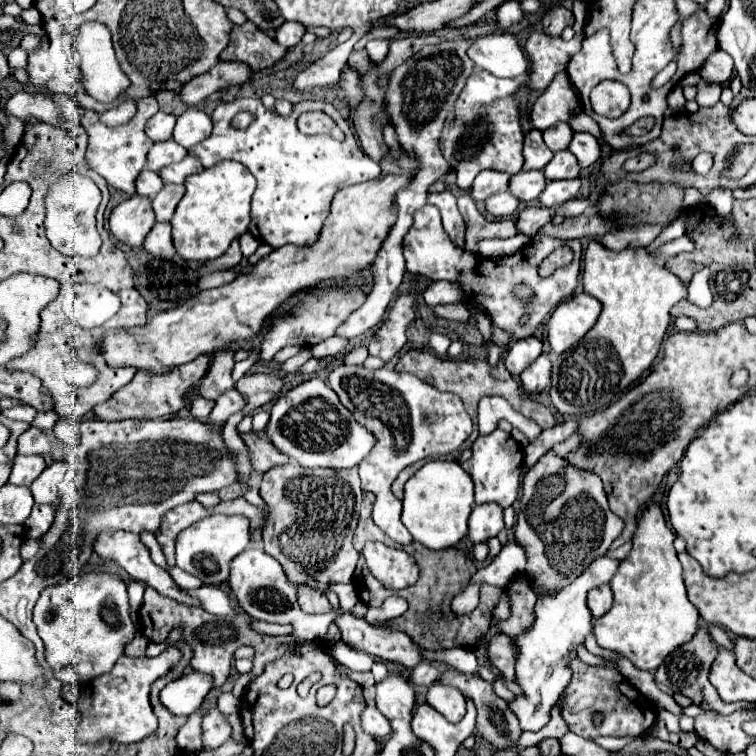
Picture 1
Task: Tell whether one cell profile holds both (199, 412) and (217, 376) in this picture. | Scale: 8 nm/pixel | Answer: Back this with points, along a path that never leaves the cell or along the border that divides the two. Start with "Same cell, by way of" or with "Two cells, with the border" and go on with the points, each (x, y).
Two cells, with the border (197, 390), (202, 399), (214, 401)

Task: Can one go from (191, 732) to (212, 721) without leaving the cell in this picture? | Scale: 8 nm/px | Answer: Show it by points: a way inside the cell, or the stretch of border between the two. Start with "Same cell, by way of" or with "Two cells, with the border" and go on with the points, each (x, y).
Two cells, with the border (203, 749), (202, 719), (206, 708)

